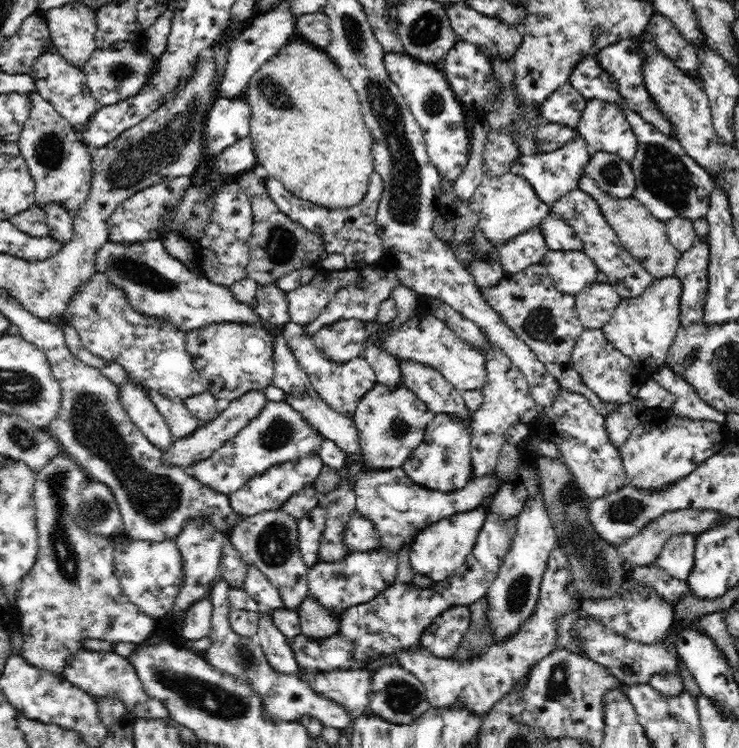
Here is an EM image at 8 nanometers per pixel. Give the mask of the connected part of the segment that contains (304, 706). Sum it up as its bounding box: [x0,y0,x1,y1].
[206,577,352,731]

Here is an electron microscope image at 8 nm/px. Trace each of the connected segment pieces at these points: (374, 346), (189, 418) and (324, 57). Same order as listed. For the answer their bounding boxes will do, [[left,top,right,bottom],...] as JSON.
[[362,338,403,391],[147,388,204,439],[244,40,374,209]]

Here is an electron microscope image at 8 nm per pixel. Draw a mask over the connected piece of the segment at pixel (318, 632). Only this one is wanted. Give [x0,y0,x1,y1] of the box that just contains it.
[296,594,339,640]

